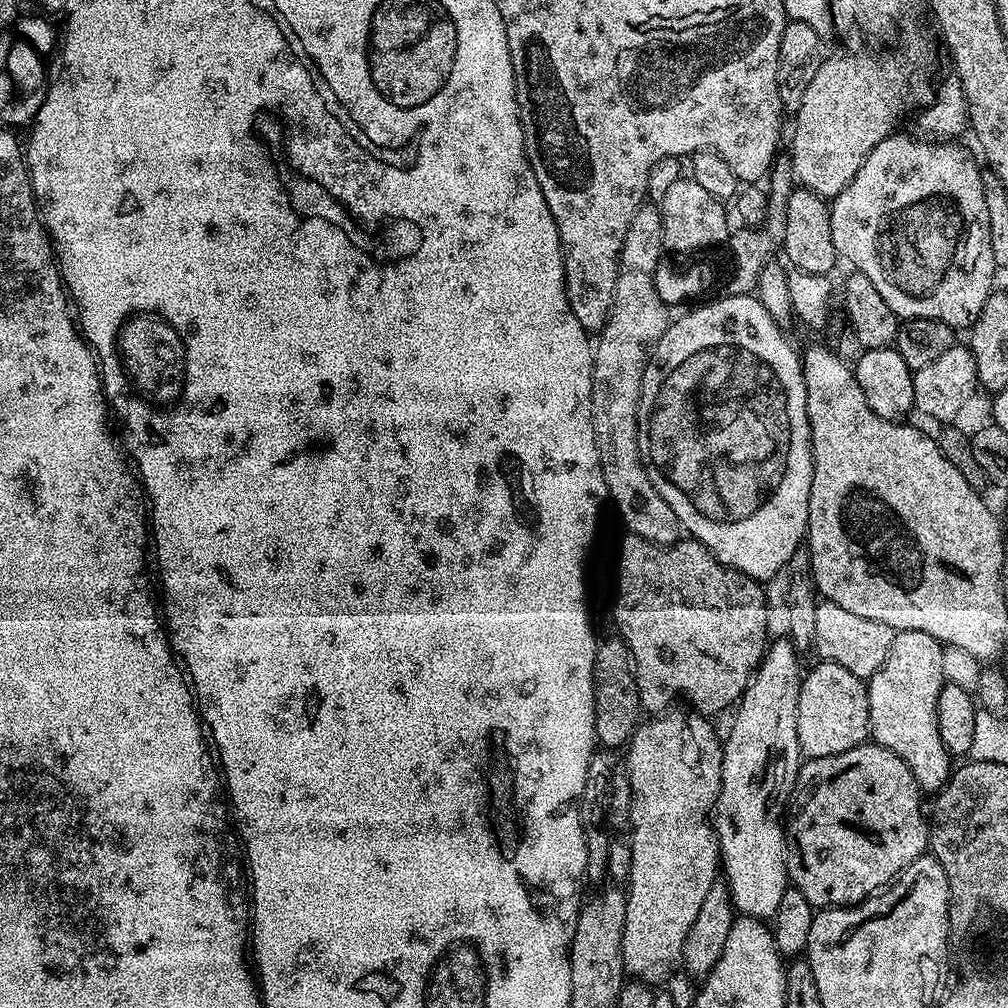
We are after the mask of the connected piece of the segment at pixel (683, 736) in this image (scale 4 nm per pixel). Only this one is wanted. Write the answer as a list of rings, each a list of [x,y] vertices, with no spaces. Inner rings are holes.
[[[695,710],[688,712],[665,711],[657,715],[647,724],[641,723],[632,733],[631,740],[626,745],[628,752],[628,784],[632,787],[632,805],[628,808],[628,816],[632,819],[632,861],[628,864],[628,888],[626,887],[626,922],[624,923],[624,937],[622,938],[622,954],[624,955],[624,969],[635,979],[644,983],[658,984],[670,975],[673,968],[679,969],[684,959],[684,943],[686,934],[690,934],[690,926],[694,926],[694,918],[698,918],[698,910],[702,901],[706,899],[706,890],[717,883],[718,869],[720,868],[720,844],[716,841],[716,830],[710,817],[716,807],[716,799],[720,796],[720,783],[722,782],[722,758],[724,750],[721,737],[716,737],[712,729],[713,721],[705,718]]]

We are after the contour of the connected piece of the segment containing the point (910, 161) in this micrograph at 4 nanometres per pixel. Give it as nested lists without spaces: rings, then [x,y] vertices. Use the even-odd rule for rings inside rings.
[[[893,134],[887,136],[882,142],[878,142],[878,146],[874,146],[874,150],[870,150],[866,162],[862,162],[858,174],[854,174],[852,181],[831,201],[830,230],[834,238],[837,257],[841,261],[849,260],[855,271],[866,274],[866,278],[870,278],[870,282],[874,282],[878,294],[882,294],[886,306],[890,306],[890,310],[894,310],[894,314],[901,321],[937,320],[950,326],[953,330],[967,329],[978,318],[986,298],[992,295],[994,291],[992,279],[995,278],[996,271],[998,271],[994,250],[990,250],[990,218],[986,218],[986,198],[982,194],[981,165],[975,155],[972,157],[966,149],[956,145],[959,143],[937,142],[932,138],[915,140],[912,136],[900,135]]]

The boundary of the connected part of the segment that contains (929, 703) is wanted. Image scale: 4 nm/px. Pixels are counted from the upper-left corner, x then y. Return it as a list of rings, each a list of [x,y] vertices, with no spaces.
[[[906,630],[897,632],[894,642],[890,646],[890,654],[886,654],[886,662],[873,676],[868,677],[868,726],[870,736],[875,743],[894,750],[894,754],[904,752],[900,744],[904,740],[936,740],[938,730],[938,718],[936,707],[938,706],[938,694],[946,683],[942,674],[942,654],[945,645],[934,639],[930,634],[918,630]]]

